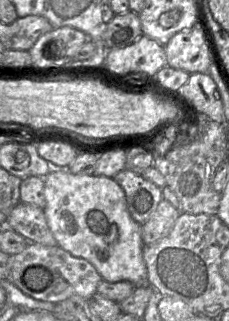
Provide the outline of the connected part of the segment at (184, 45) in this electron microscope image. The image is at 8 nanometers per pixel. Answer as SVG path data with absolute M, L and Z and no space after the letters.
M195 25L176 33L164 46L166 64L189 74L208 73L210 58L201 29Z

